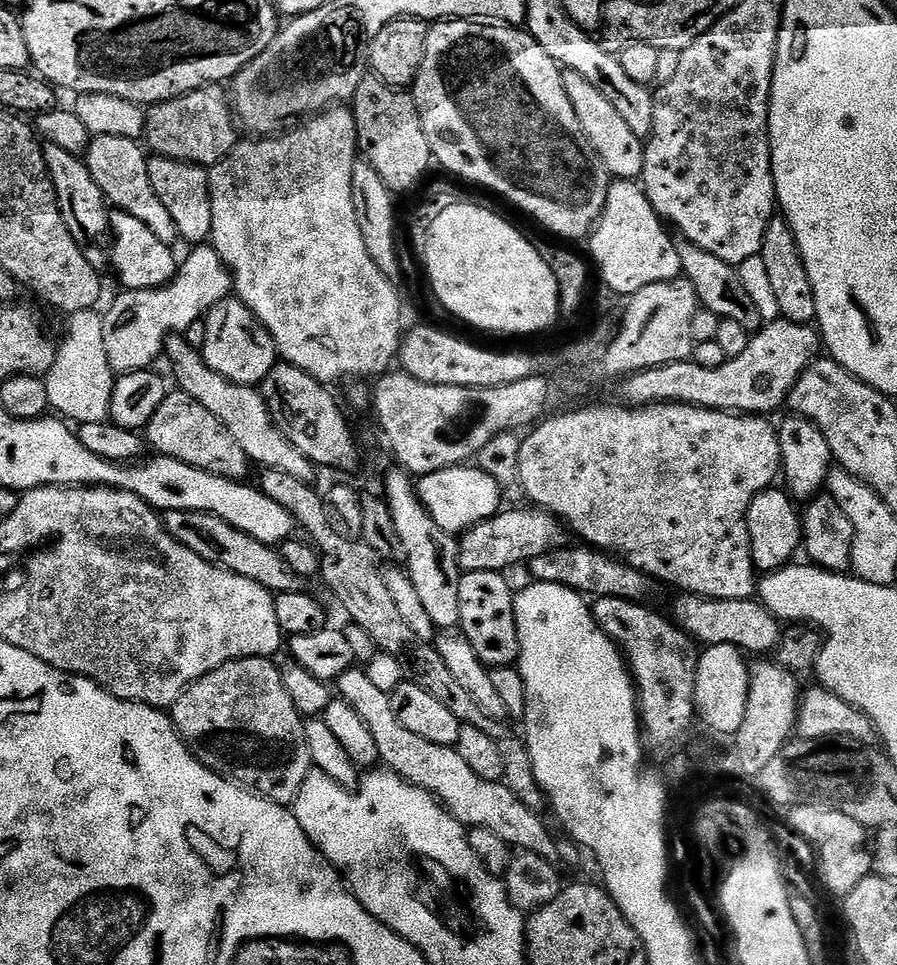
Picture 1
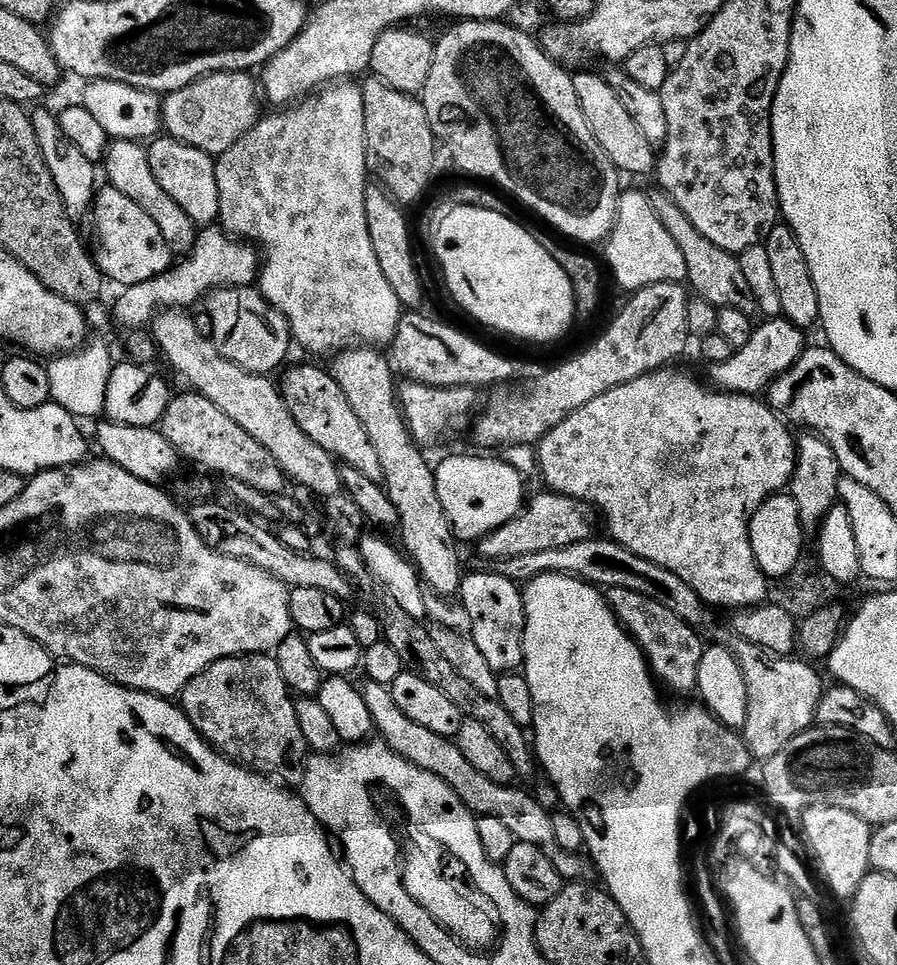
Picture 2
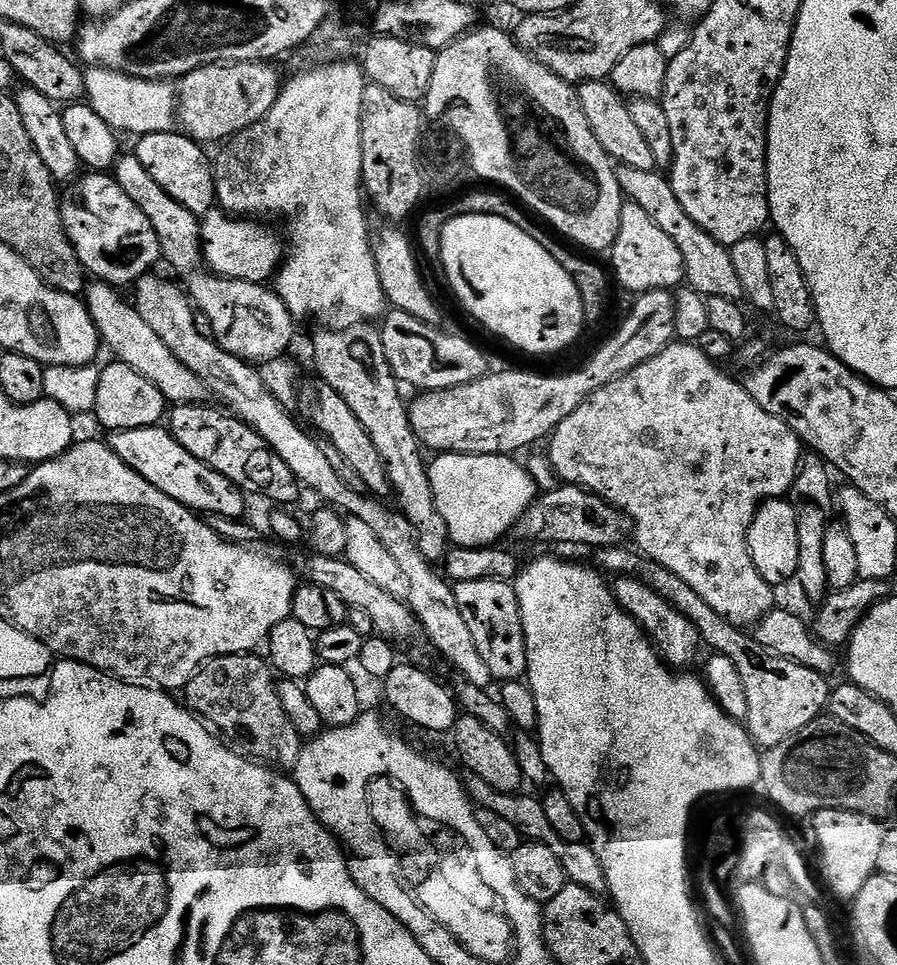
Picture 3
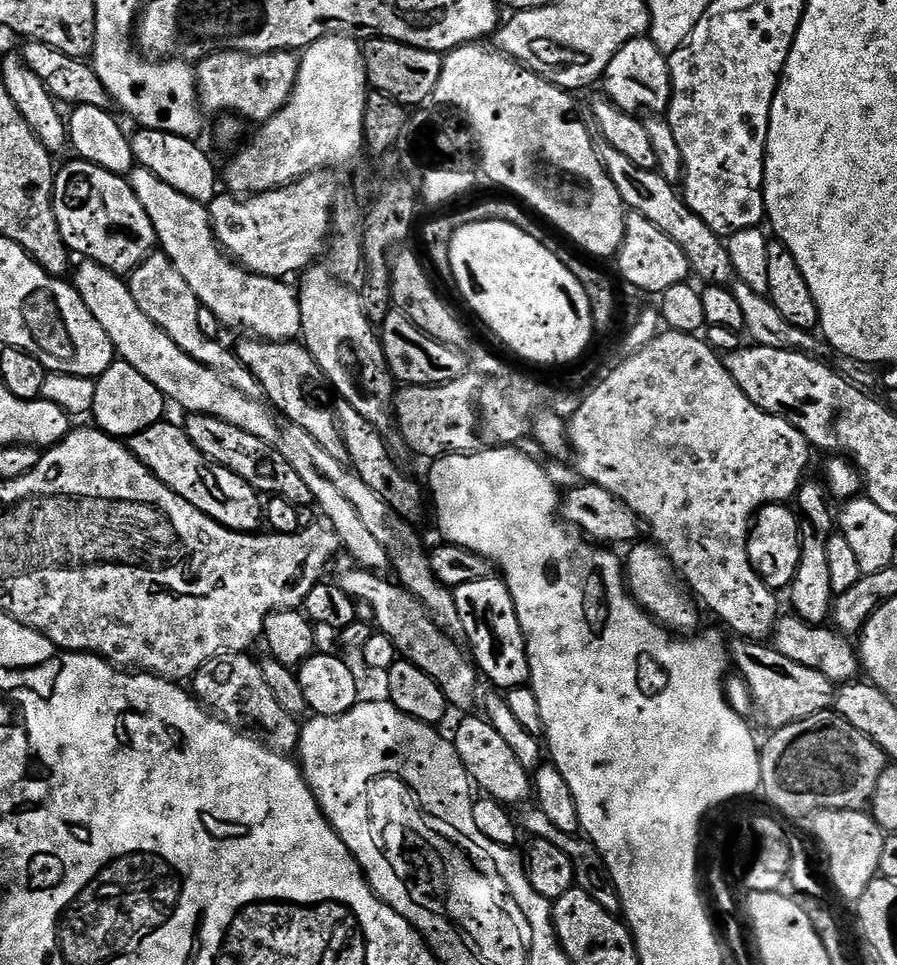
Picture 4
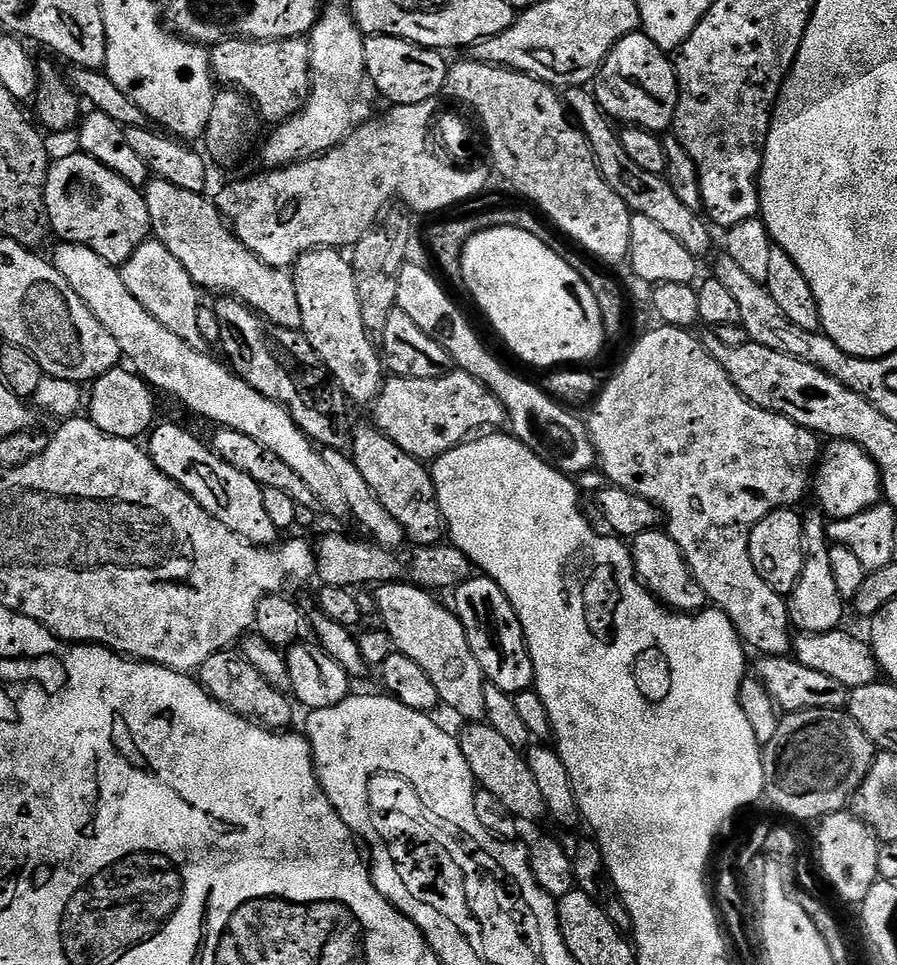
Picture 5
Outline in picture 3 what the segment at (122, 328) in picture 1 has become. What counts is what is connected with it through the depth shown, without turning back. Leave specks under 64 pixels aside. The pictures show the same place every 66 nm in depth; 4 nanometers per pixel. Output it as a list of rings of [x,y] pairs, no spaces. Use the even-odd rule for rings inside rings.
[[[217,206],[211,208],[205,216],[199,217],[200,243],[204,249],[205,265],[215,275],[223,276],[225,280],[245,280],[251,284],[264,284],[275,277],[282,261],[286,256],[286,248],[280,245],[280,240],[268,228],[263,228],[263,223],[252,218],[237,218]]]

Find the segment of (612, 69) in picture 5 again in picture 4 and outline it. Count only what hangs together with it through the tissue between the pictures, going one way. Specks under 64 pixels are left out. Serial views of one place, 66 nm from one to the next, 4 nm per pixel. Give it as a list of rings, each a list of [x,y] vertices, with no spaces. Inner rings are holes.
[[[641,38],[626,42],[614,58],[610,58],[610,66],[606,66],[602,81],[603,95],[616,104],[624,112],[633,114],[664,114],[668,111],[668,103],[672,97],[672,79],[668,69],[668,56],[654,46],[651,38]]]

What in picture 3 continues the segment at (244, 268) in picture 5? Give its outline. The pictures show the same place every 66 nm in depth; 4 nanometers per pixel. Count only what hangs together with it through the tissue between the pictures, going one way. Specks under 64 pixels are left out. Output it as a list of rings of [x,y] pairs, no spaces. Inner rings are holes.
[[[124,154],[117,159],[114,178],[118,186],[122,186],[126,194],[130,194],[134,206],[138,206],[138,210],[142,210],[142,214],[150,218],[150,226],[154,226],[154,234],[158,234],[163,263],[165,265],[168,263],[181,276],[179,279],[196,311],[210,318],[212,336],[220,348],[234,354],[239,360],[248,361],[253,366],[267,364],[269,360],[281,359],[287,353],[284,351],[292,344],[294,317],[289,314],[288,307],[284,305],[279,294],[264,284],[251,284],[245,280],[225,280],[223,276],[217,276],[209,271],[204,262],[204,249],[200,243],[199,219],[190,210],[186,210],[186,206],[174,202],[174,198],[170,198],[170,194],[166,194],[162,186],[158,186],[158,182],[150,178],[150,174],[146,174],[146,166],[142,166],[142,162],[138,162],[134,154],[128,154],[128,156]]]

